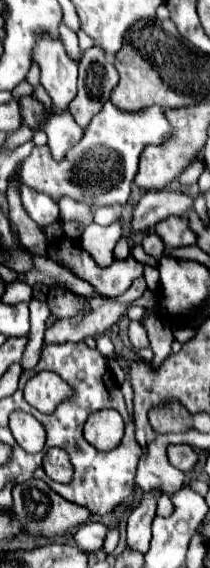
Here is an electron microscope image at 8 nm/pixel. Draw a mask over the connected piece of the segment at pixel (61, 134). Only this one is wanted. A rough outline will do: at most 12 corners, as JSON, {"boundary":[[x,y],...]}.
{"boundary":[[53,110],[43,130],[55,160],[79,142],[83,128],[69,110]]}

